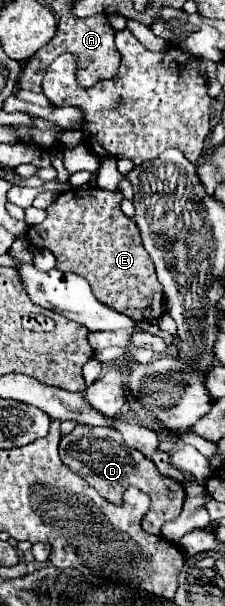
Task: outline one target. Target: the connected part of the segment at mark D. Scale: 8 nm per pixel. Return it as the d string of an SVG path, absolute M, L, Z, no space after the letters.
M77 425L71 433L61 437L59 443L59 455L61 461L75 471L79 477L83 477L91 487L99 491L101 497L105 497L111 503L119 503L125 489L129 485L137 485L151 497L149 513L143 519L143 529L153 535L161 535L161 527L175 519L181 513L183 501L185 501L185 489L175 479L169 479L161 475L153 461L149 461L141 451L129 449L121 437L119 431L111 427L91 427L91 425Z

